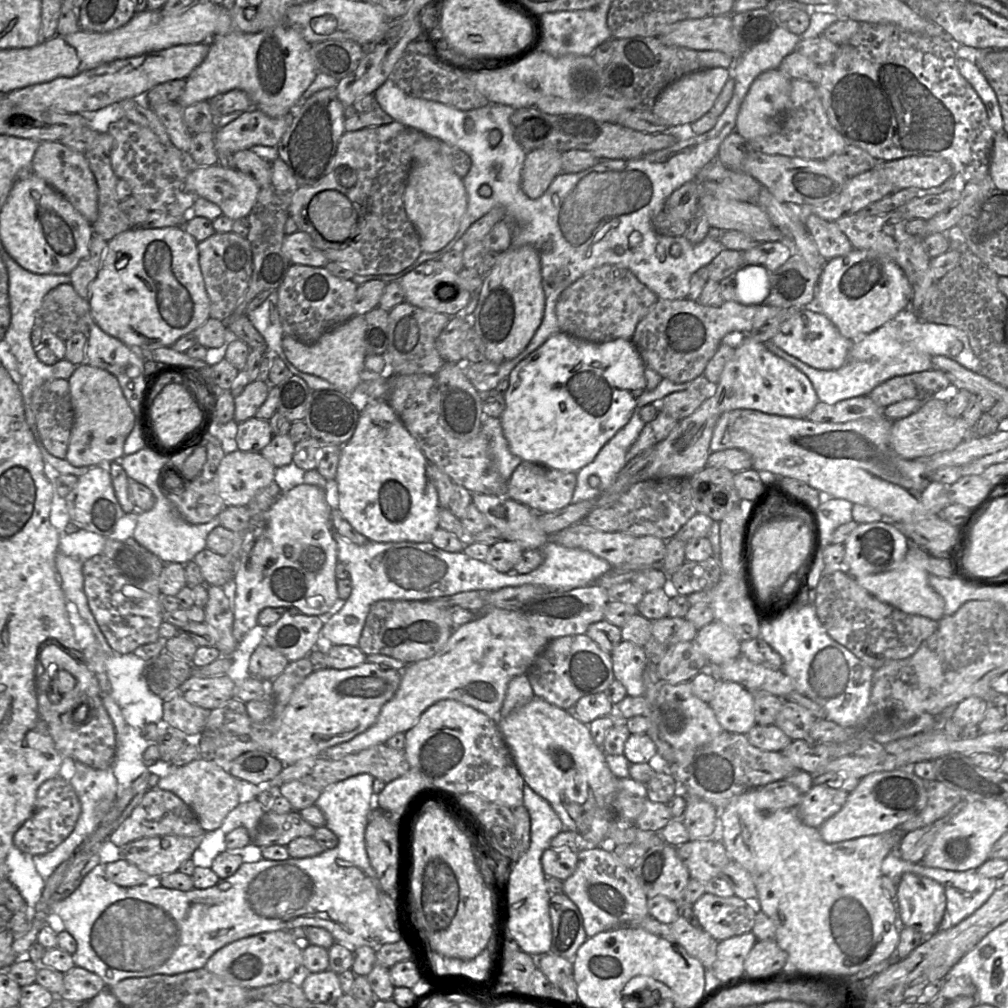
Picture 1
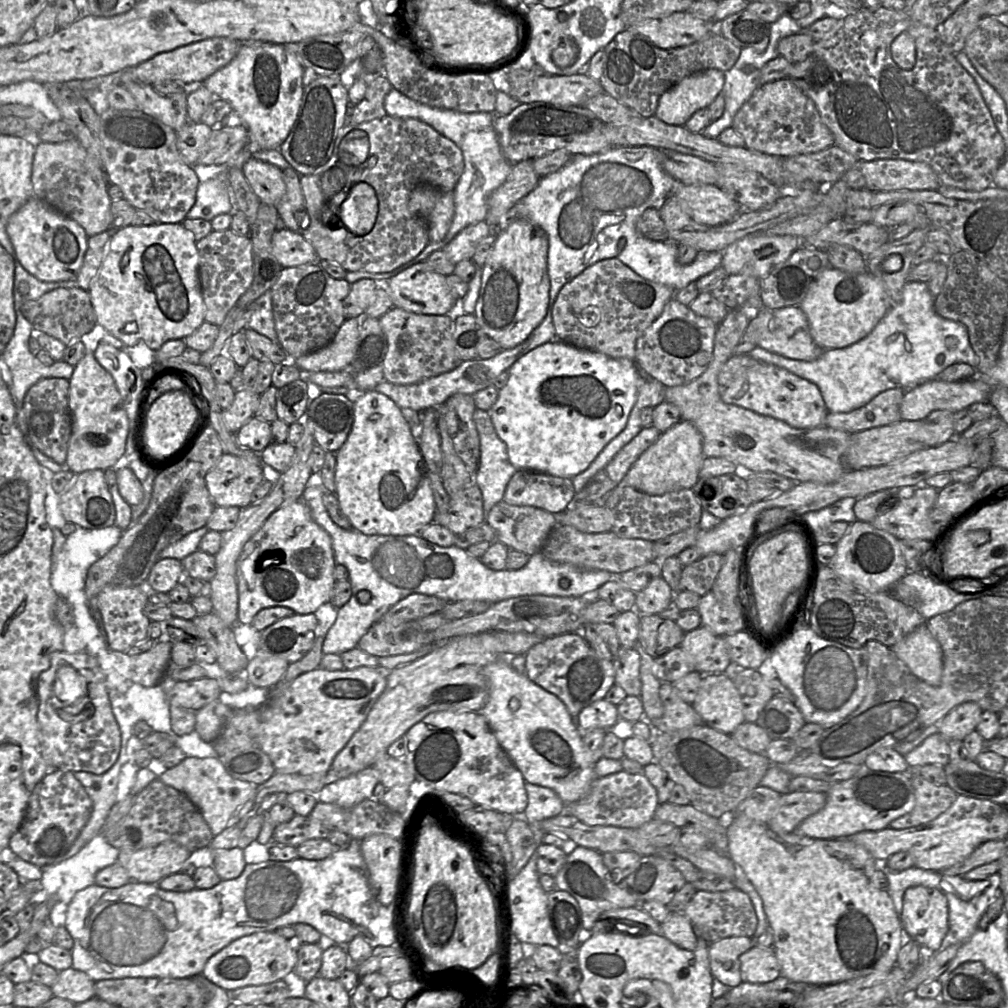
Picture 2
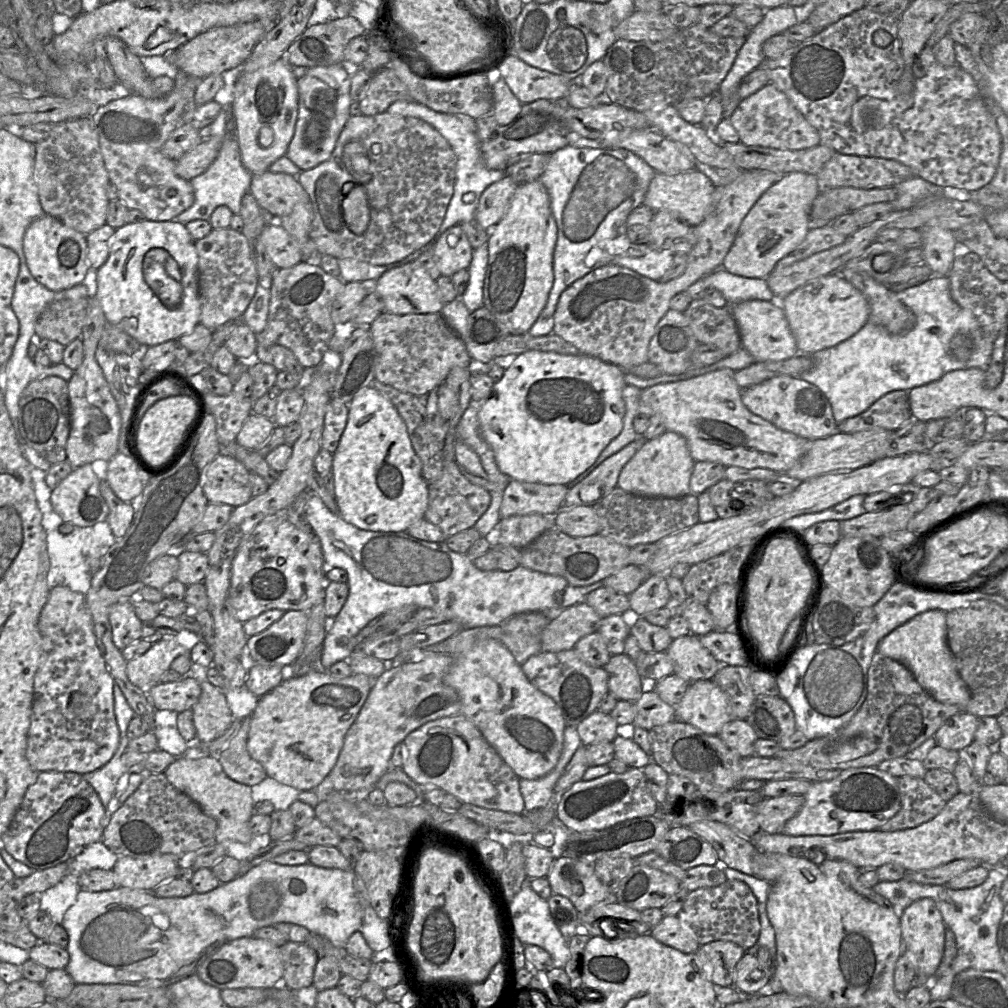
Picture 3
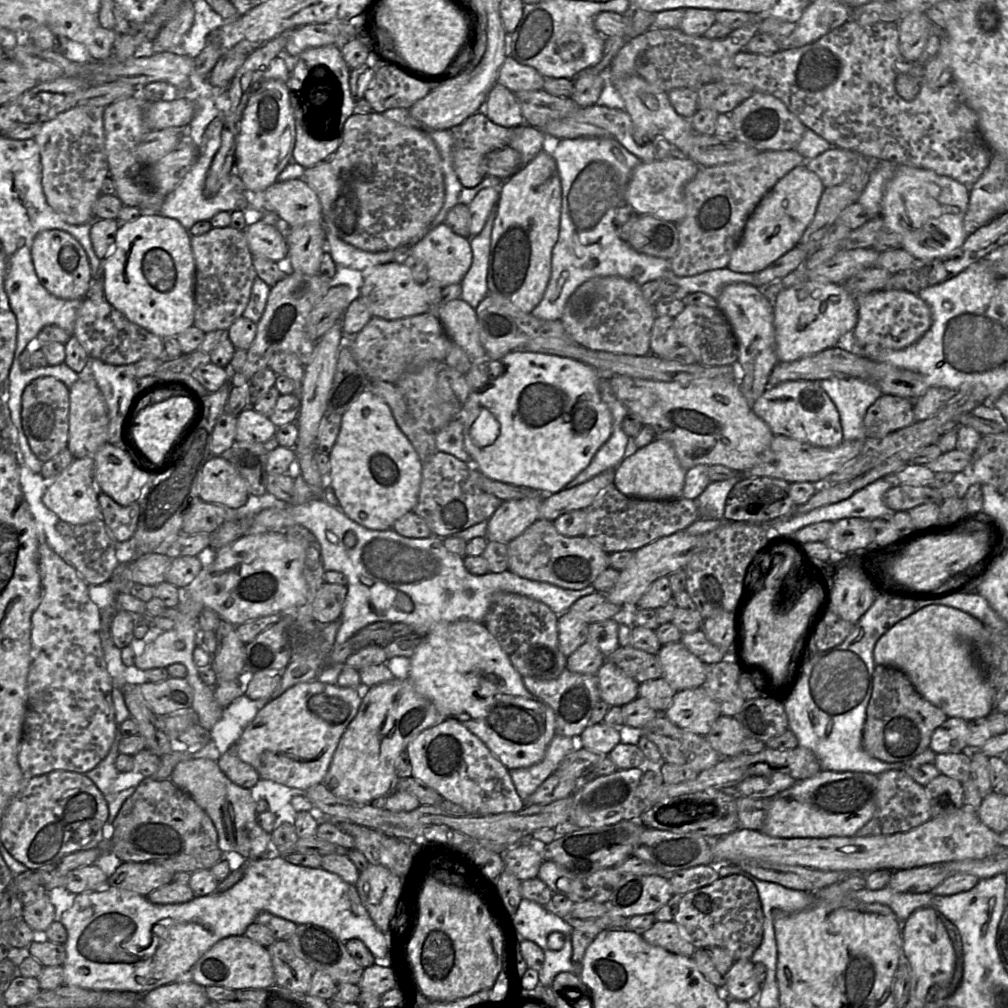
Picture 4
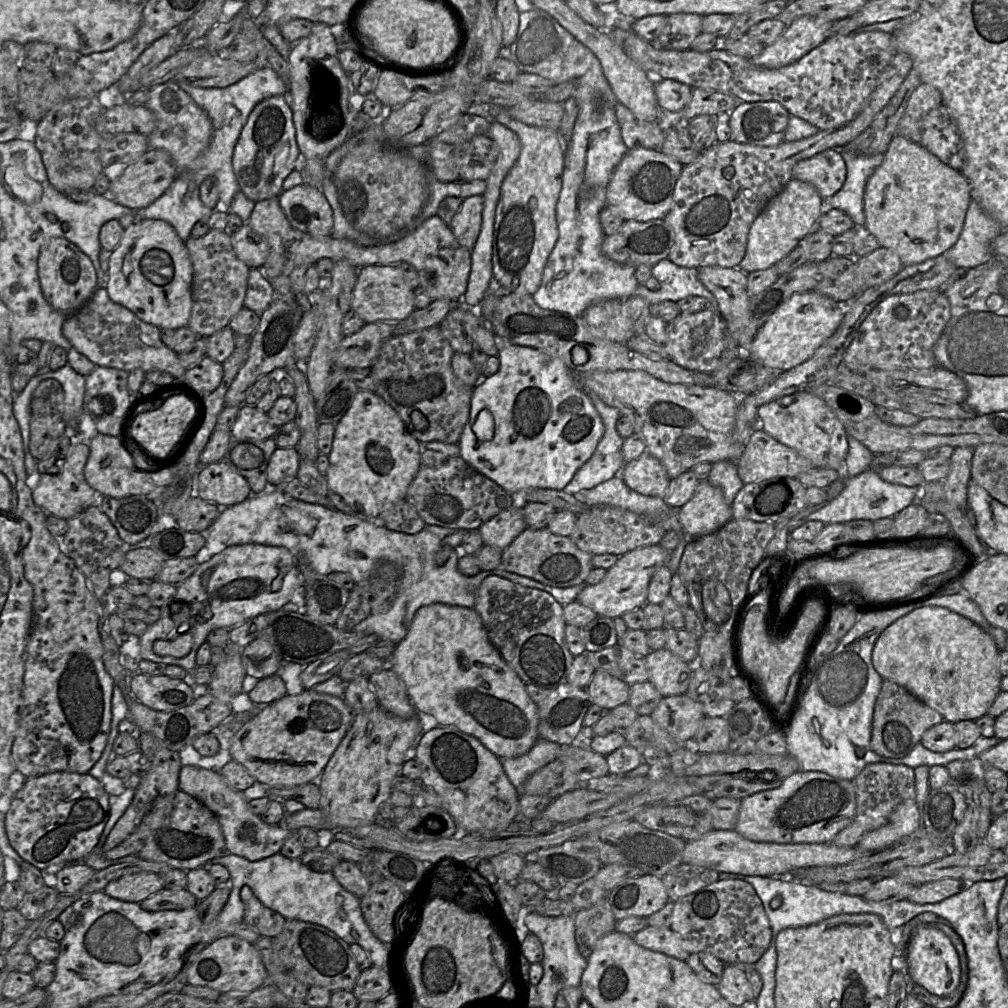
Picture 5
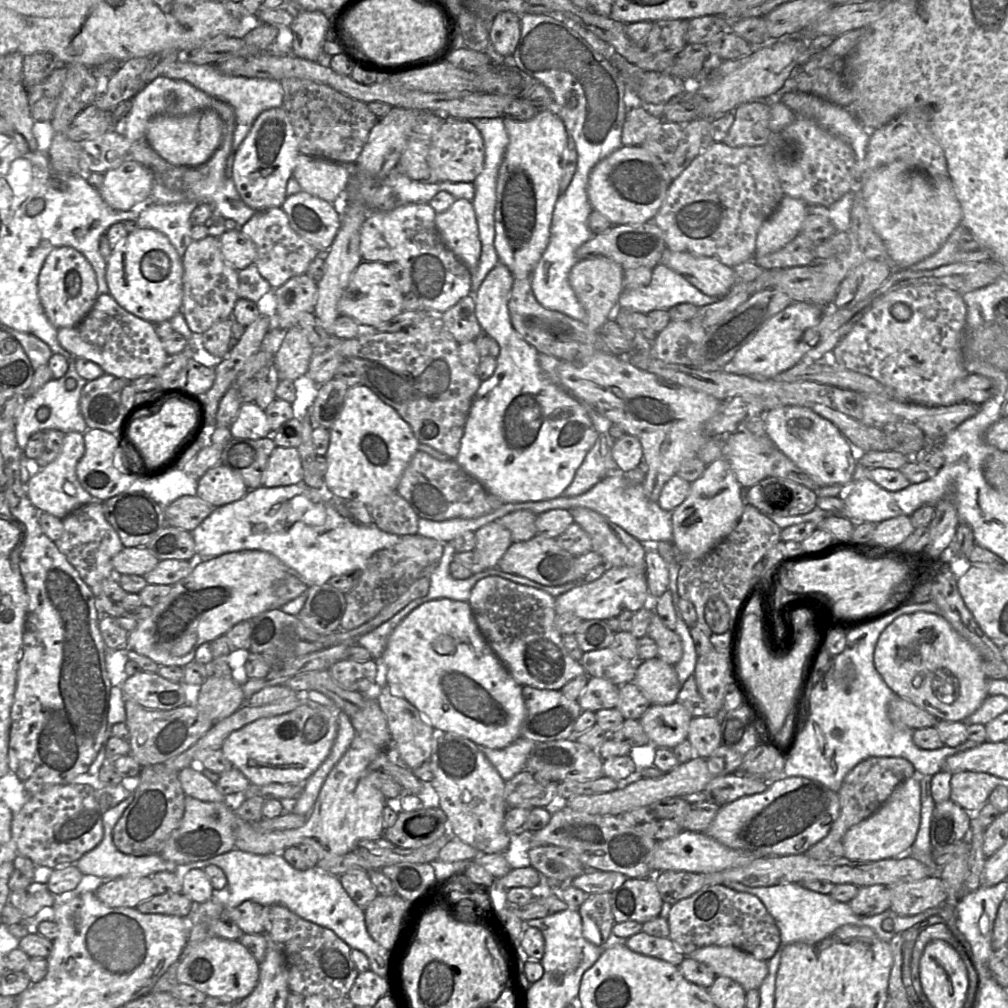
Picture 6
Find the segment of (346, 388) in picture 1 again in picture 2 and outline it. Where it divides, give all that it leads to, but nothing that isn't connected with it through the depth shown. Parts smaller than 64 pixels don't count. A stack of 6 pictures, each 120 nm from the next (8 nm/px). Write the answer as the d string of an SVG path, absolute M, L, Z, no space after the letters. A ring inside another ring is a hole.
M346 319L329 344L317 351L292 360L293 363L300 370L310 372L342 371L352 362L355 356L361 319Z

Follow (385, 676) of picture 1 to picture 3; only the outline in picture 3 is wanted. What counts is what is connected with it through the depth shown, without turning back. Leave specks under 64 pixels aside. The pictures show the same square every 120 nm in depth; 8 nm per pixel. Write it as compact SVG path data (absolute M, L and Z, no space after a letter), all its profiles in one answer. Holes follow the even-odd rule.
M319 668L302 676L286 677L281 684L260 697L251 716L247 739L248 753L263 766L268 777L301 792L314 790L334 768L346 733L364 705L374 679L355 674L336 677Z

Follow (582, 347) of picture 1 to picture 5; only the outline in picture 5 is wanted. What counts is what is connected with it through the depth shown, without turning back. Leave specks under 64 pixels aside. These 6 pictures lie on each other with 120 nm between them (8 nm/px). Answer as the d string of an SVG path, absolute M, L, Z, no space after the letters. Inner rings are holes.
M496 337L498 359L500 367L497 373L490 377L482 377L473 388L471 397L470 415L458 442L460 457L480 474L498 484L510 495L519 494L529 489L563 490L571 481L576 471L592 456L600 439L604 434L604 425L588 395L580 388L578 377L561 359L552 357L545 352L526 346L513 345L502 338Z

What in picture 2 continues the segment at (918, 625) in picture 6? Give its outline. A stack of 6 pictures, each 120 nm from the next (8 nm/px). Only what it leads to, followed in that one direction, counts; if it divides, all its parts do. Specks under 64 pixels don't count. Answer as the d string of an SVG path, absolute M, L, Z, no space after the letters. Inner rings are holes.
M926 623L889 648L916 677L931 686L939 685L943 671L942 649Z

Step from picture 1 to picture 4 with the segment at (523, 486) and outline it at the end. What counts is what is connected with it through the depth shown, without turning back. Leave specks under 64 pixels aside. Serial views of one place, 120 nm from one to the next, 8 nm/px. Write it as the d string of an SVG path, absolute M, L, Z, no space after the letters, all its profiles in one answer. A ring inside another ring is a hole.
M543 498L503 501L490 517L485 538L487 541L508 544L540 519L539 508Z

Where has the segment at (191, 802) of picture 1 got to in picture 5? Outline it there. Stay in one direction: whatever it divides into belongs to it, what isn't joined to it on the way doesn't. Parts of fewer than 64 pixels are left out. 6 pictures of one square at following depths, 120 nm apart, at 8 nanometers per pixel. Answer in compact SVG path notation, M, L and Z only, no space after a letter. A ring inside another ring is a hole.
M182 766L179 789L196 798L217 816L225 838L227 853L249 861L258 861L280 853L285 841L296 832L283 825L264 823L259 816L250 811L249 801L243 792L232 788L219 772L199 766Z

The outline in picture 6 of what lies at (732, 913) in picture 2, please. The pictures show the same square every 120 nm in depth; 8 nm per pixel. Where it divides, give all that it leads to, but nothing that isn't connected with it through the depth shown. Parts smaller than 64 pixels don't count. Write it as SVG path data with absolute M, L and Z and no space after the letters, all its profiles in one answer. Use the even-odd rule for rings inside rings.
M722 884L705 885L691 896L672 905L668 924L670 939L685 955L710 945L732 946L768 961L777 951L781 939L774 918L755 895L736 891Z

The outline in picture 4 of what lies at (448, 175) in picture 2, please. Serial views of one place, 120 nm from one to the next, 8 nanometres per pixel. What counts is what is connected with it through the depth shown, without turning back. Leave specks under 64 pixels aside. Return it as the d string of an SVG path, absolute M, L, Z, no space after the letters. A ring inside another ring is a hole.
M352 114L344 124L342 141L336 152L325 161L306 168L302 178L317 194L322 210L322 225L343 242L366 252L383 252L404 245L426 228L441 210L445 198L444 174L440 153L433 140L423 131L387 119L383 114Z

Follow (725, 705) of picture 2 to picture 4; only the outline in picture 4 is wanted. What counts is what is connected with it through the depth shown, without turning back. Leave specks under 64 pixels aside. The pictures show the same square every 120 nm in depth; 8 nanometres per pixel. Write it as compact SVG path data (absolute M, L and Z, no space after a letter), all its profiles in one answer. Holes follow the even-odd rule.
M702 686L677 691L663 714L678 727L701 736L706 736L722 715L720 704Z

